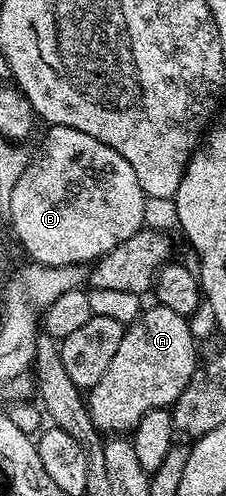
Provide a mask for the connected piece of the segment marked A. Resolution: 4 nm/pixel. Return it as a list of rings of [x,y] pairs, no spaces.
[[[155,303],[152,309],[144,308],[138,319],[132,321],[123,331],[121,343],[117,346],[113,360],[101,375],[101,379],[86,394],[87,411],[95,428],[103,435],[127,435],[134,430],[136,423],[149,411],[174,406],[175,401],[185,391],[189,379],[195,373],[195,346],[197,340],[190,331],[188,318],[169,311],[169,307]]]

